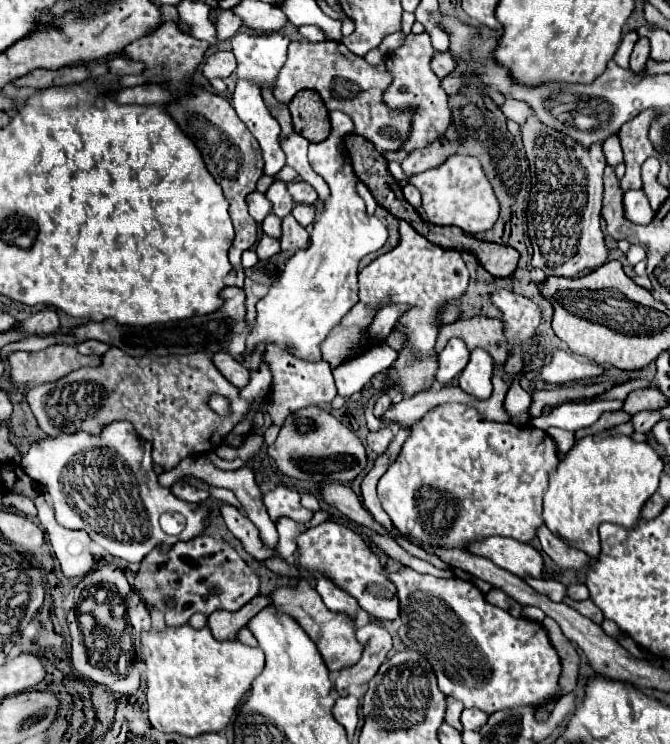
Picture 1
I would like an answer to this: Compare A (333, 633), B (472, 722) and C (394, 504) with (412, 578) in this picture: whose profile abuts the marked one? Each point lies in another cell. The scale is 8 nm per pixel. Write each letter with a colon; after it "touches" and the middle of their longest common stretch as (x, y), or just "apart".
A: apart
B: touches (478, 709)
C: apart

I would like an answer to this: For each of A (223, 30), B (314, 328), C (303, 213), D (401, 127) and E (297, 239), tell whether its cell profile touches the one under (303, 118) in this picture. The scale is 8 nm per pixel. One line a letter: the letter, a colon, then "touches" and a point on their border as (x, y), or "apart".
A: apart
B: touches (329, 131)
C: apart
D: touches (316, 93)
E: apart

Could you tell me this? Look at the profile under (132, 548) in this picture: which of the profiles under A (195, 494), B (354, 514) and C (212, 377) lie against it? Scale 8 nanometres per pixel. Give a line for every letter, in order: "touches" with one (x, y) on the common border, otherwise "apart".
A: touches (182, 498)
B: apart
C: touches (105, 425)

